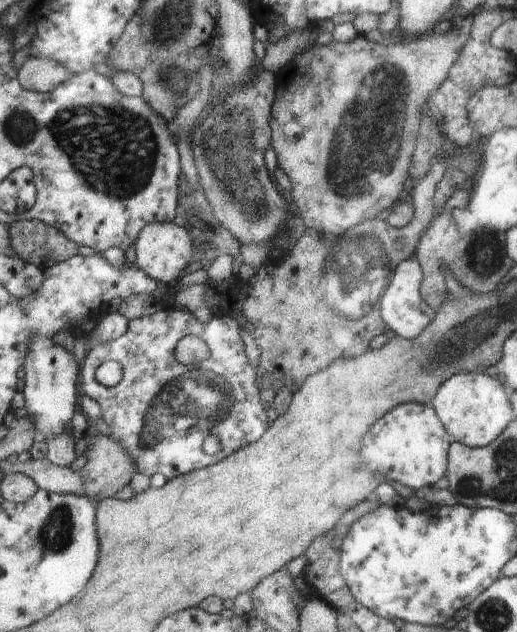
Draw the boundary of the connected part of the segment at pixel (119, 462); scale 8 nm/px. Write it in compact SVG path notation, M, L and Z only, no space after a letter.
M98 434L91 439L84 453L87 461L85 466L78 472L81 478L81 490L94 502L101 502L108 497L115 497L119 491L130 484L131 478L137 474L137 468L128 454L118 441L111 437Z

